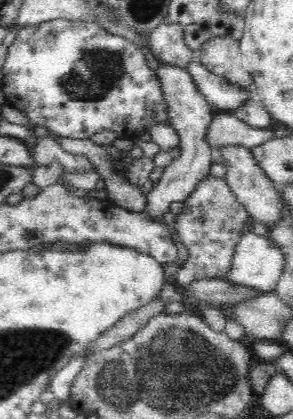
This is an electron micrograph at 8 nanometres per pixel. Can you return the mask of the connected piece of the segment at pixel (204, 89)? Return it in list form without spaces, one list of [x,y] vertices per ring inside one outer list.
[[[194,60],[188,64],[186,69],[192,75],[200,94],[203,94],[214,108],[232,112],[236,108],[240,108],[244,102],[255,97],[254,89],[244,89],[242,86],[232,83],[226,76],[212,74],[203,67],[201,62]]]

